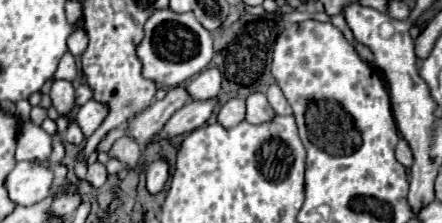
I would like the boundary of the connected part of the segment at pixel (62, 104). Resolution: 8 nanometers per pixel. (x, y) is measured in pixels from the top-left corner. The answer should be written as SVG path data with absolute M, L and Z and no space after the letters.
M54 79L52 89L50 89L50 99L52 99L52 105L56 107L56 111L60 115L68 113L74 107L74 87L72 87L72 83L64 81L64 79Z

